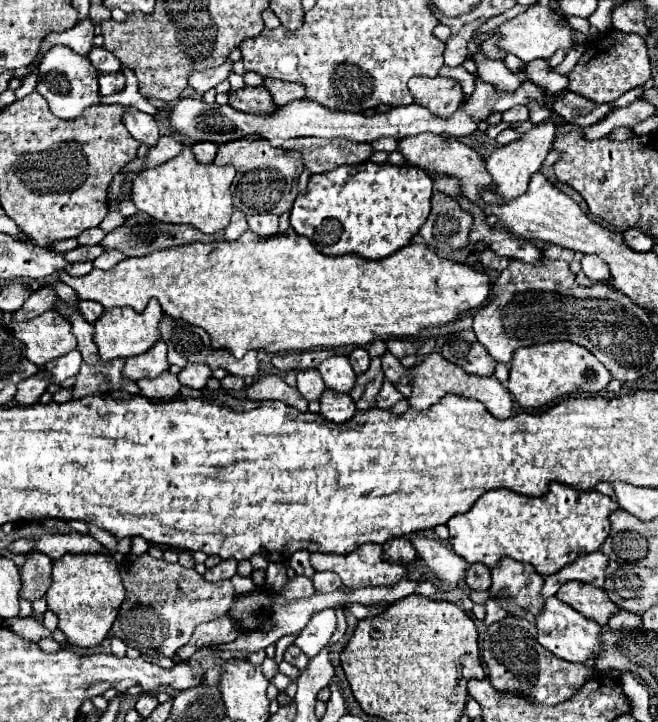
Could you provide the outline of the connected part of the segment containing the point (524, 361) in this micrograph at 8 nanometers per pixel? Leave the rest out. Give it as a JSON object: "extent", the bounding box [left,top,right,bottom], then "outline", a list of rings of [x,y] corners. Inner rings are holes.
{"extent":[508,342,612,408],"outline":[[[548,342],[514,352],[508,390],[522,408],[544,408],[564,394],[600,392],[612,380],[610,372],[586,348],[572,342]]]}

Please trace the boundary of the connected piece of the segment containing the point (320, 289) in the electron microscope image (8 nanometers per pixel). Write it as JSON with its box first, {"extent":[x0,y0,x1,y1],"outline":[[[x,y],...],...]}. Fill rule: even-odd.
{"extent":[58,228,490,360],"outline":[[[292,228],[286,234],[276,234],[276,236],[254,236],[254,232],[244,232],[236,242],[228,242],[228,240],[218,240],[218,242],[210,242],[210,244],[202,244],[202,242],[194,242],[194,244],[186,244],[186,246],[176,246],[176,248],[168,248],[168,250],[160,250],[160,252],[152,252],[150,256],[142,256],[142,258],[126,258],[120,264],[116,264],[110,270],[98,270],[94,268],[90,274],[86,276],[70,276],[66,270],[58,272],[60,282],[68,284],[70,288],[74,288],[76,298],[78,300],[94,300],[98,304],[102,304],[106,310],[108,308],[116,308],[116,306],[130,306],[136,312],[142,312],[148,304],[150,298],[156,298],[164,310],[164,314],[168,314],[170,318],[182,318],[188,324],[200,326],[208,332],[210,336],[210,346],[214,350],[228,350],[236,360],[240,360],[248,350],[266,350],[266,352],[280,352],[280,350],[312,350],[312,348],[338,348],[338,346],[348,346],[348,344],[358,344],[358,346],[366,346],[374,340],[374,336],[378,338],[386,338],[386,336],[414,336],[418,334],[422,328],[428,326],[442,326],[448,324],[452,320],[456,320],[462,314],[468,314],[470,310],[476,310],[478,306],[482,306],[490,294],[490,282],[488,276],[484,272],[478,272],[466,264],[456,264],[450,260],[442,260],[436,256],[436,252],[432,252],[430,248],[426,248],[424,244],[408,244],[404,248],[400,248],[398,252],[382,258],[382,260],[366,260],[354,254],[346,254],[340,258],[328,258],[322,252],[318,252],[308,238],[296,234]]]}

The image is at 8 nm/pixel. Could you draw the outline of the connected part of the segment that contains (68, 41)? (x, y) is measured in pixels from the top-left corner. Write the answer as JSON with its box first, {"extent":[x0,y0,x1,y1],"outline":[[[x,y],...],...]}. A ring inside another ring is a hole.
{"extent":[38,16,94,60],"outline":[[[86,16],[82,22],[78,22],[74,28],[66,30],[66,32],[58,32],[58,34],[50,34],[44,42],[42,42],[42,50],[38,54],[38,60],[42,60],[42,56],[54,46],[54,44],[64,44],[68,48],[72,48],[74,52],[78,52],[80,56],[88,56],[92,50],[92,38],[94,38],[94,24],[90,20],[90,16]]]}

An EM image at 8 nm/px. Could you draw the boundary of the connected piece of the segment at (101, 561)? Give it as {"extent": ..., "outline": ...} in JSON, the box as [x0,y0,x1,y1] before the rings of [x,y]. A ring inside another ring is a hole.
{"extent":[46,554,124,648],"outline":[[[66,554],[54,562],[52,586],[46,592],[46,600],[48,608],[58,616],[58,628],[64,632],[66,642],[94,648],[110,632],[124,594],[118,564],[110,554]]]}

